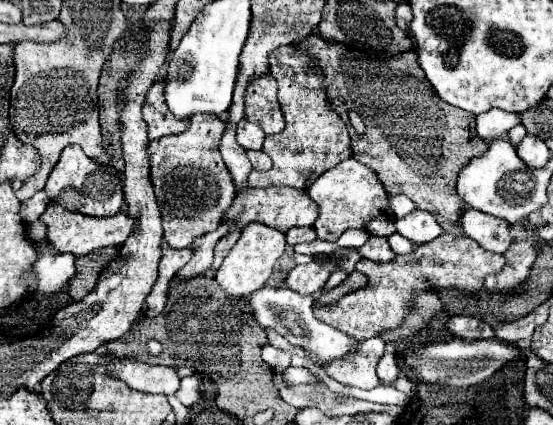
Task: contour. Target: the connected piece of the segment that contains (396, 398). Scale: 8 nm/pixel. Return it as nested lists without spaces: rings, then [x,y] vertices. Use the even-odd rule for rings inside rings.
[[[315,365],[315,375],[318,375],[332,391],[340,393],[340,395],[350,395],[350,397],[356,397],[356,399],[368,399],[368,401],[378,401],[378,403],[392,403],[392,405],[406,405],[408,403],[408,397],[394,389],[394,387],[374,387],[374,389],[358,389],[358,387],[352,387],[352,385],[344,385],[344,383],[338,383],[334,379],[330,379],[326,372],[320,367]]]

